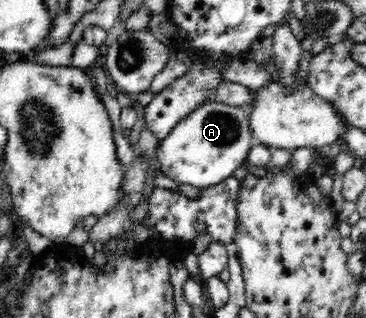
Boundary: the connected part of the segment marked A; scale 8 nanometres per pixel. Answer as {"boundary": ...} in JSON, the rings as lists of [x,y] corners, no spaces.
{"boundary":[[[222,102],[203,103],[158,142],[155,156],[159,160],[159,170],[171,180],[179,185],[205,189],[233,177],[233,171],[247,158],[252,147],[252,137],[249,119],[243,107],[229,106]]]}

